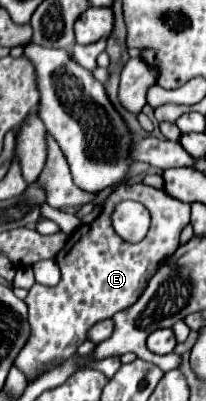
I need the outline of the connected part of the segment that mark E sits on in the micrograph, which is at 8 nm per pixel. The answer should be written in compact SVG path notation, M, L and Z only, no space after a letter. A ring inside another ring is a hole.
M118 184L112 194L106 198L104 202L104 210L100 212L100 216L92 222L92 224L82 224L78 226L66 246L62 248L62 252L58 252L56 256L56 264L60 266L60 272L62 272L62 278L56 286L42 286L42 284L34 284L28 292L28 296L24 298L26 306L28 306L28 324L30 324L30 336L22 348L22 352L16 356L16 364L18 368L24 372L24 374L30 374L30 372L42 372L44 364L50 364L50 360L54 360L54 356L62 356L62 358L70 358L78 344L82 344L86 340L86 332L90 326L94 326L96 322L100 320L106 320L106 318L112 318L116 312L132 306L140 296L142 292L146 290L148 286L148 280L158 272L158 268L166 262L166 258L170 258L176 248L178 248L178 238L180 238L180 232L184 230L184 226L190 222L190 204L182 204L180 200L174 200L170 196L164 196L162 190L158 188L150 188L150 186L144 186L144 184ZM122 200L136 200L140 204L146 204L148 212L150 212L150 218L152 218L152 224L150 224L150 230L146 234L146 238L138 244L132 244L132 242L126 242L122 240L114 228L112 228L112 222L110 222L110 214L114 210L114 206Z

